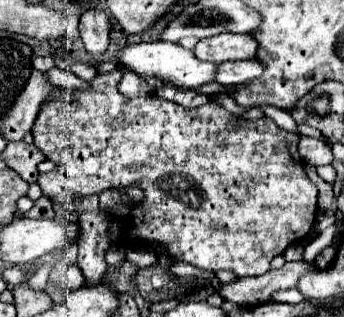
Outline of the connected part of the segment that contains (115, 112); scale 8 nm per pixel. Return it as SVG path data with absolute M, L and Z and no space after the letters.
M112 71L112 73L106 73L106 75L94 77L90 81L88 89L68 91L68 89L56 87L56 91L52 91L52 97L48 97L48 101L44 101L44 105L40 107L40 113L38 113L34 129L32 129L34 145L46 155L46 159L56 163L54 171L38 177L38 185L42 187L44 197L48 197L50 201L58 201L66 211L74 211L76 199L84 199L88 195L102 193L106 189L138 187L138 189L144 191L144 199L142 199L142 203L134 205L130 215L128 215L128 225L126 225L128 241L140 239L142 243L162 243L166 247L168 255L172 255L178 261L186 261L186 263L190 263L198 269L212 271L212 273L228 269L238 277L264 275L266 271L270 271L270 261L274 257L282 255L288 245L302 241L312 233L314 221L316 221L316 211L318 211L318 189L308 179L300 155L294 155L294 151L290 147L290 145L296 145L296 151L298 151L298 141L300 141L298 133L290 133L290 131L280 129L270 117L262 117L262 119L256 119L256 121L240 119L240 117L228 113L226 109L222 109L216 103L206 103L206 105L196 107L196 109L184 109L182 105L172 103L168 99L162 99L158 95L150 95L150 97L144 97L144 99L142 97L140 99L128 99L118 91L120 79L122 79L120 71Z

